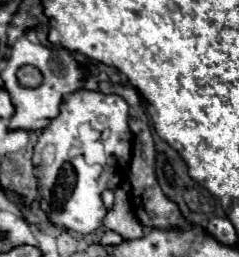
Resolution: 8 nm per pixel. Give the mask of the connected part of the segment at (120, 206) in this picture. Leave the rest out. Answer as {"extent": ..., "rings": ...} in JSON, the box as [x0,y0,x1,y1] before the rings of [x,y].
{"extent":[104,185,144,239],"rings":[[[126,185],[118,187],[114,193],[116,193],[114,209],[108,211],[108,215],[104,219],[104,229],[106,231],[116,231],[124,239],[142,237],[144,235],[142,233],[142,225],[138,223],[138,219],[134,217],[132,209],[130,209],[130,195],[128,195]]]}

